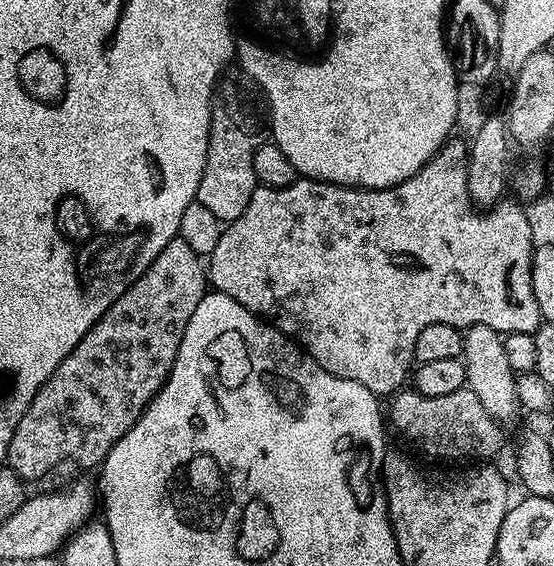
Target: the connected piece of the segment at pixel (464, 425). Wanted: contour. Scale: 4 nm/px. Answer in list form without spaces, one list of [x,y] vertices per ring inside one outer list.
[[[400,389],[390,396],[391,415],[389,411],[389,427],[396,431],[407,443],[412,443],[419,451],[427,455],[444,455],[447,459],[471,459],[467,461],[491,461],[503,447],[504,431],[489,413],[485,413],[485,405],[477,401],[477,393],[454,391],[445,393],[445,397],[427,397],[414,389]]]

